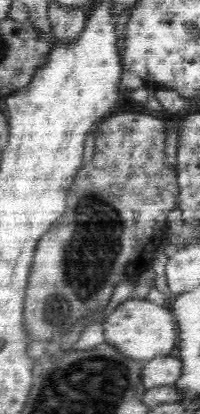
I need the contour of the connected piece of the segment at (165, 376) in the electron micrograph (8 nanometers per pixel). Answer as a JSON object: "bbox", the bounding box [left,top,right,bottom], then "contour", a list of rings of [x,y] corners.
{"bbox":[142,355,182,389],"contour":[[[157,355],[144,361],[142,366],[142,385],[146,389],[163,385],[174,385],[182,375],[182,362],[171,356]]]}

